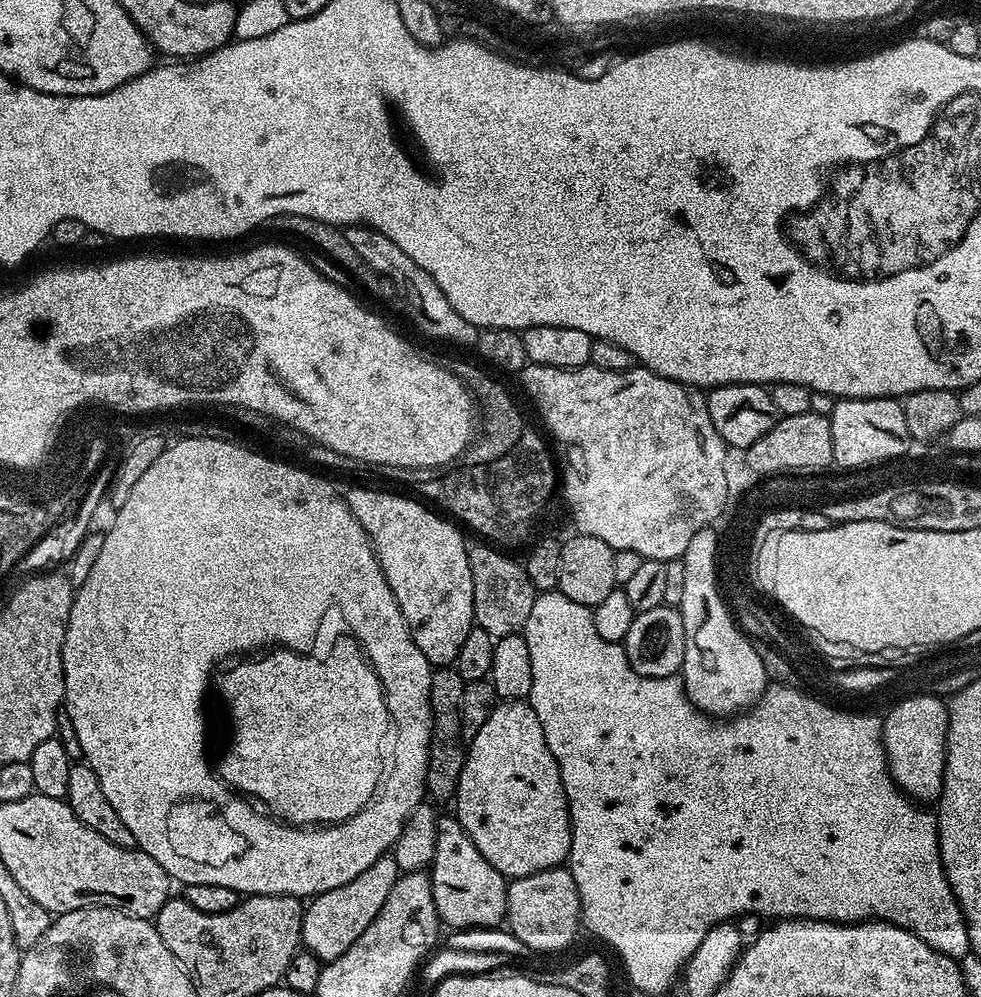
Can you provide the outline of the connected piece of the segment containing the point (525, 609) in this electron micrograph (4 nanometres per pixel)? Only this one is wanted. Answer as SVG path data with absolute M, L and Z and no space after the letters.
M488 542L468 544L468 561L470 562L470 586L474 590L472 614L475 627L486 630L493 638L515 636L523 633L526 618L530 618L530 606L537 598L536 587L524 572L519 559L511 560L507 551Z

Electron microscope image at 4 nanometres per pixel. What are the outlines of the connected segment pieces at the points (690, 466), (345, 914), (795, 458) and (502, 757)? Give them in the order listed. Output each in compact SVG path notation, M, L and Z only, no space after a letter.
M528 362L518 373L518 380L524 387L525 394L532 399L537 414L544 419L544 424L548 427L549 432L547 435L553 441L556 439L558 443L568 447L568 453L564 456L564 468L562 464L562 492L564 488L564 500L568 503L568 512L572 515L573 522L576 523L575 531L585 536L602 538L602 542L606 542L606 546L610 546L613 550L634 550L646 560L665 562L672 560L672 544L676 544L676 552L683 557L686 546L690 546L690 538L694 538L694 534L690 534L692 512L688 512L690 510L688 506L690 506L690 502L696 506L696 498L690 500L690 492L692 494L704 492L704 482L713 482L714 484L712 474L725 474L723 467L727 447L723 438L718 434L718 430L714 430L714 422L710 422L707 403L701 397L699 400L698 397L691 396L691 394L696 394L689 391L685 385L665 376L659 376L658 373L643 366L619 372L618 370L602 370L591 366L555 368L554 366L542 366Z
M389 854L378 858L378 862L370 866L370 870L362 870L362 874L346 882L346 886L338 886L334 890L323 892L321 896L311 897L310 903L304 909L300 931L303 947L321 962L346 954L346 950L350 950L350 946L358 942L362 930L366 930L366 926L374 922L378 910L386 906L386 898L390 895L390 890L394 890L401 875L395 855Z
M813 410L807 412L806 414L798 414L797 416L785 416L783 418L777 419L776 424L771 428L766 434L762 434L762 438L758 438L758 442L754 442L749 454L751 455L752 467L759 469L760 471L775 471L776 468L781 468L785 474L816 474L812 472L820 472L823 468L832 468L834 461L832 459L832 439L830 438L830 422L828 421L828 416L822 414L819 416L819 411Z
M524 700L497 703L490 718L482 722L482 730L474 734L467 745L460 781L454 797L454 815L466 834L478 846L482 858L506 878L538 874L542 870L561 867L568 859L572 845L572 818L568 814L568 799L562 786L558 762L546 746L546 734L538 714Z

